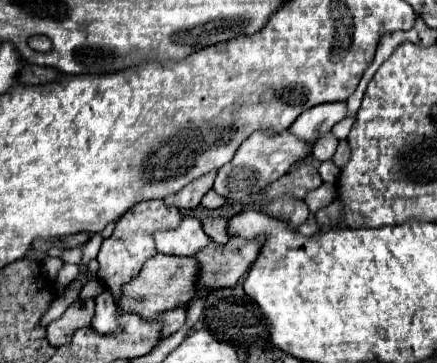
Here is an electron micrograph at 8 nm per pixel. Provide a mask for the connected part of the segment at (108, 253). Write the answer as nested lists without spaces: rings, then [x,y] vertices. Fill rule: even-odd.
[[[141,201],[137,203],[133,209],[129,209],[121,221],[117,221],[115,231],[109,239],[103,241],[101,251],[97,255],[99,261],[99,279],[105,281],[105,285],[109,287],[109,291],[113,293],[113,297],[119,297],[119,289],[125,281],[129,281],[131,277],[135,277],[143,263],[157,255],[155,243],[153,243],[153,233],[155,231],[163,231],[163,229],[173,229],[177,227],[181,221],[181,213],[175,207],[167,207],[163,201]]]

